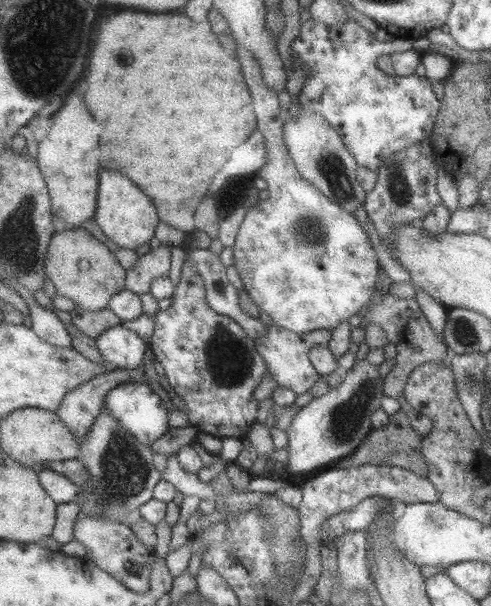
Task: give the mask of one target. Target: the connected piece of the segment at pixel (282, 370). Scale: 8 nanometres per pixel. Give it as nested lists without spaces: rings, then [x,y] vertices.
[[[273,320],[268,324],[263,324],[265,324],[265,337],[253,339],[253,343],[259,356],[265,362],[265,371],[277,385],[293,390],[296,394],[305,393],[320,378],[320,375],[310,364],[309,348],[313,344],[326,344],[331,337],[331,330],[316,329],[311,333],[305,333],[305,335],[297,335],[297,333],[291,333],[287,329],[279,327]]]

